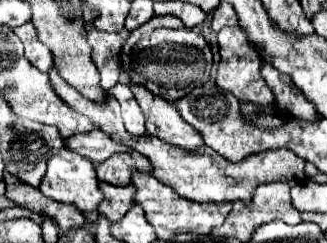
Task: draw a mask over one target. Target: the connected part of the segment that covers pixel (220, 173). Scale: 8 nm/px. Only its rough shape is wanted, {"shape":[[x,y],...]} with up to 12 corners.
{"shape":[[55,69],[51,87],[153,175],[195,203],[249,203],[263,183],[305,181],[289,149],[239,163],[125,131],[119,103],[83,97]]}

